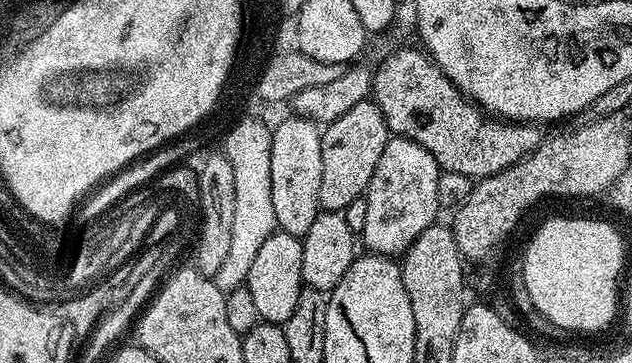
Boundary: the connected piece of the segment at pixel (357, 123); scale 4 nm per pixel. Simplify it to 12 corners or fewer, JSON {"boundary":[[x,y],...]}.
{"boundary":[[374,100],[321,133],[320,210],[360,200],[389,130]]}

